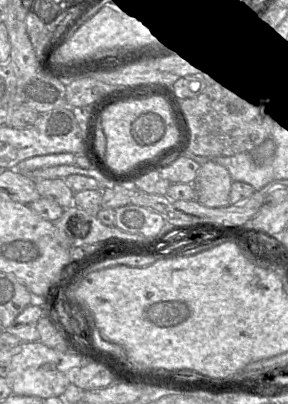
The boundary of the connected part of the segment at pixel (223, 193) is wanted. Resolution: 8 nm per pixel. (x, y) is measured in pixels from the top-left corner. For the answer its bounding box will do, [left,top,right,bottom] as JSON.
[194,161,233,207]

